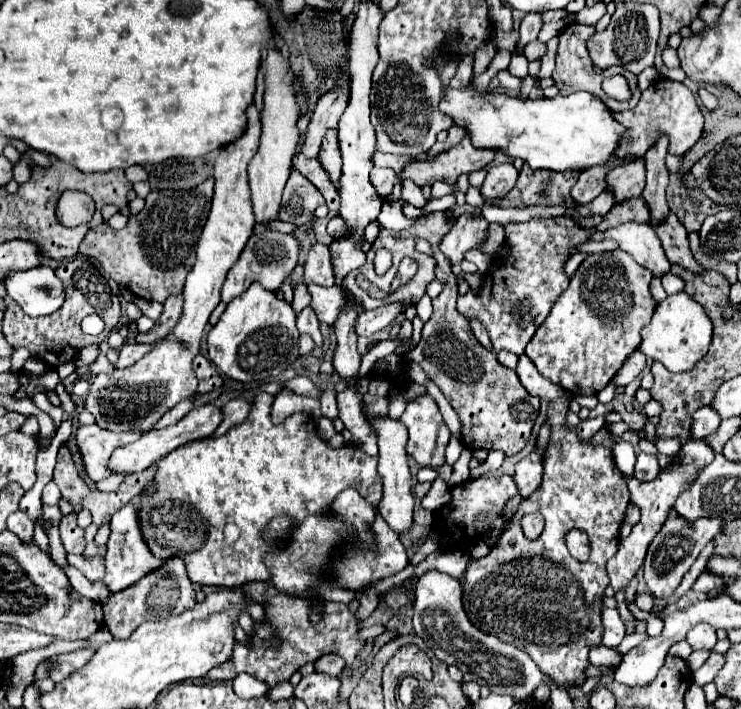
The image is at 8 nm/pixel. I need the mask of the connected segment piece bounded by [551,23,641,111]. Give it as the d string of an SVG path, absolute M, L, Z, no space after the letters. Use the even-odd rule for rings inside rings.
M569 23L561 35L559 35L559 49L557 49L557 55L555 55L555 71L551 75L551 79L555 81L555 85L559 87L559 93L561 95L571 95L573 91L587 91L595 97L599 97L601 101L609 101L609 109L613 111L625 111L625 109L633 109L641 97L641 93L635 89L635 93L631 93L631 99L629 101L611 101L603 89L601 89L601 81L603 81L603 75L597 73L593 69L593 63L589 59L589 53L587 53L587 47L585 47L585 41L595 33L595 27L589 27L589 25L581 25L581 23Z

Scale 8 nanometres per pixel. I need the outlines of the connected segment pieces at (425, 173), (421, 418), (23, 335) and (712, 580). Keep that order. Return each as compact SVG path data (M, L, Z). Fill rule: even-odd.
M465 137L459 145L435 155L435 157L417 157L409 165L403 167L399 179L413 181L417 187L433 185L435 181L443 181L449 185L457 183L459 175L469 175L471 171L479 171L489 165L495 157L495 151L475 149L471 141Z
M421 395L407 403L401 423L409 429L407 453L421 467L439 467L445 459L445 449L451 432L443 423L437 403L429 395Z
M75 259L75 261L63 261L57 269L55 269L57 277L63 281L65 291L67 291L67 299L63 303L63 307L59 311L55 311L53 315L47 317L27 317L27 313L23 313L23 309L19 309L19 305L5 297L7 301L7 311L5 311L5 319L3 319L3 335L7 339L7 343L11 347L25 347L29 349L29 353L33 357L43 359L47 365L51 365L51 369L55 369L61 363L73 361L73 357L87 345L99 345L111 329L117 327L119 319L121 319L121 305L119 299L113 295L111 287L107 285L107 281L103 279L103 275L97 271L97 267L87 261L87 259ZM97 313L103 321L105 321L105 331L97 337L91 335L83 335L81 331L81 319Z
M701 573L699 577L697 577L697 581L693 583L693 591L699 591L699 593L709 593L709 591L713 591L713 589L719 589L719 587L723 587L723 579L719 577L719 575L711 575L711 573Z

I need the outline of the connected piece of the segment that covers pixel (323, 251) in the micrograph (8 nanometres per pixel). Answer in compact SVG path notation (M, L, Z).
M315 243L307 255L305 261L305 283L315 283L321 287L335 285L331 259L329 259L329 247Z

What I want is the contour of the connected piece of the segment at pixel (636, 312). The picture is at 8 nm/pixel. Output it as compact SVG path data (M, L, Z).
M621 249L605 251L603 255L587 255L571 277L565 293L555 301L547 321L543 321L539 327L539 333L535 333L535 337L529 341L525 355L535 363L543 377L561 385L565 391L573 395L597 395L621 369L623 361L639 347L639 333L643 325L653 317L657 303L649 293L651 277L653 275L647 269L637 265L635 259Z

